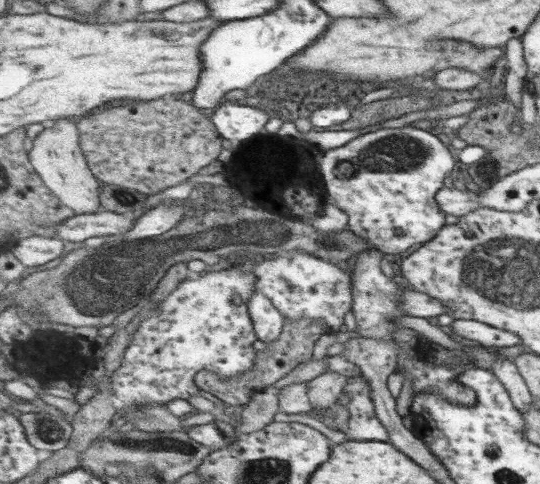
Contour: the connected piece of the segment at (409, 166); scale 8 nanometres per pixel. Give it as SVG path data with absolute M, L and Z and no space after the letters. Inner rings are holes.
M416 124L383 128L377 132L362 135L341 149L327 151L321 166L326 185L329 185L327 188L330 193L330 201L343 207L343 210L347 209L347 213L351 215L351 229L358 237L368 239L378 251L389 253L390 258L395 257L398 253L409 251L417 243L426 244L437 238L439 232L447 226L448 215L439 205L437 195L446 189L447 177L450 177L455 171L457 159L453 157L453 151L436 134L425 131L425 129L417 129ZM353 167L359 167L359 177L351 181L345 181L339 177L339 175L351 176L355 172ZM387 215L389 215L387 227L375 225L375 221L379 219L383 221ZM397 229L405 229L405 233L399 235Z

